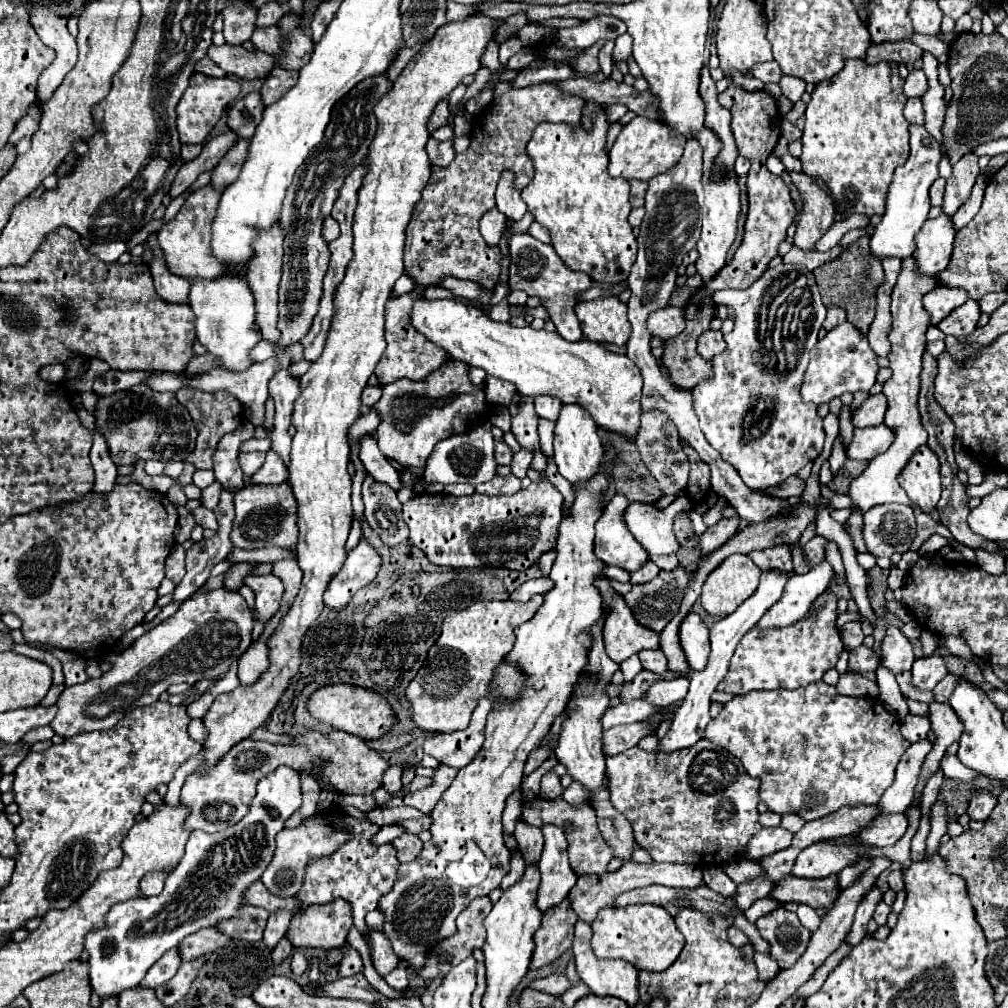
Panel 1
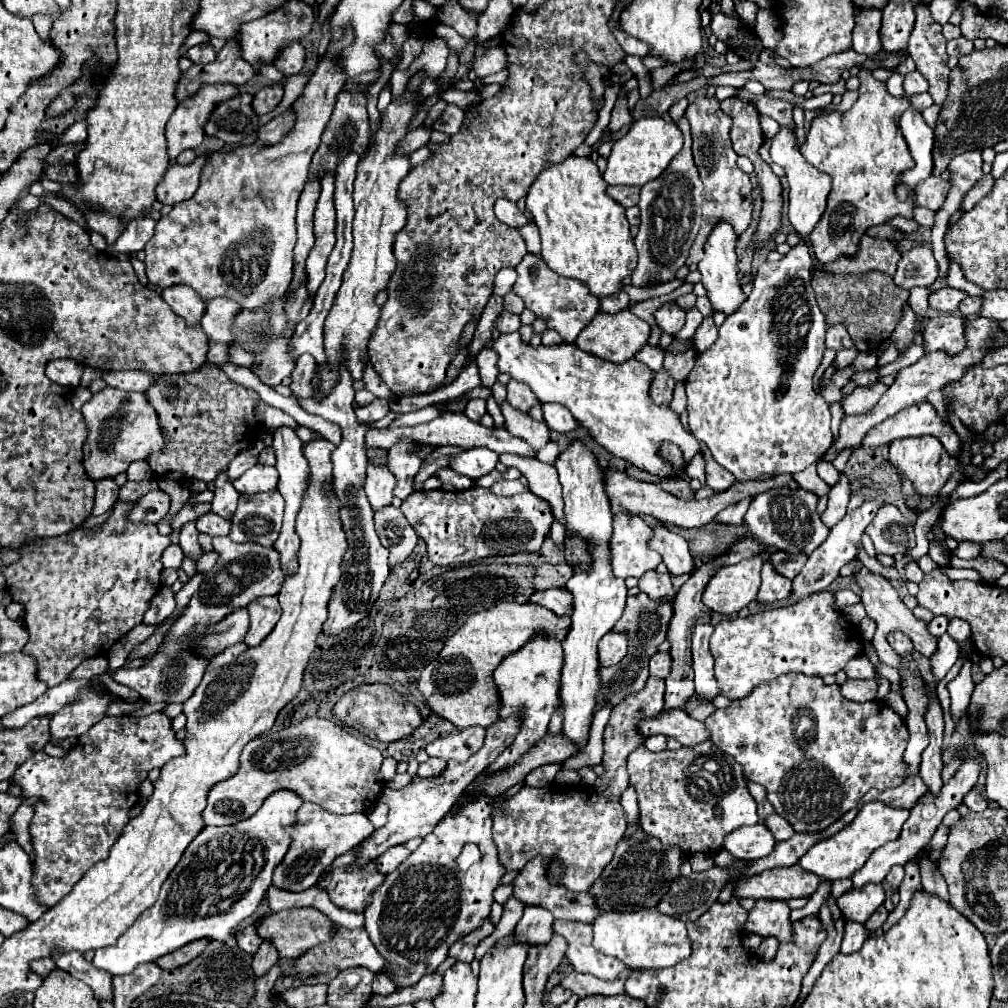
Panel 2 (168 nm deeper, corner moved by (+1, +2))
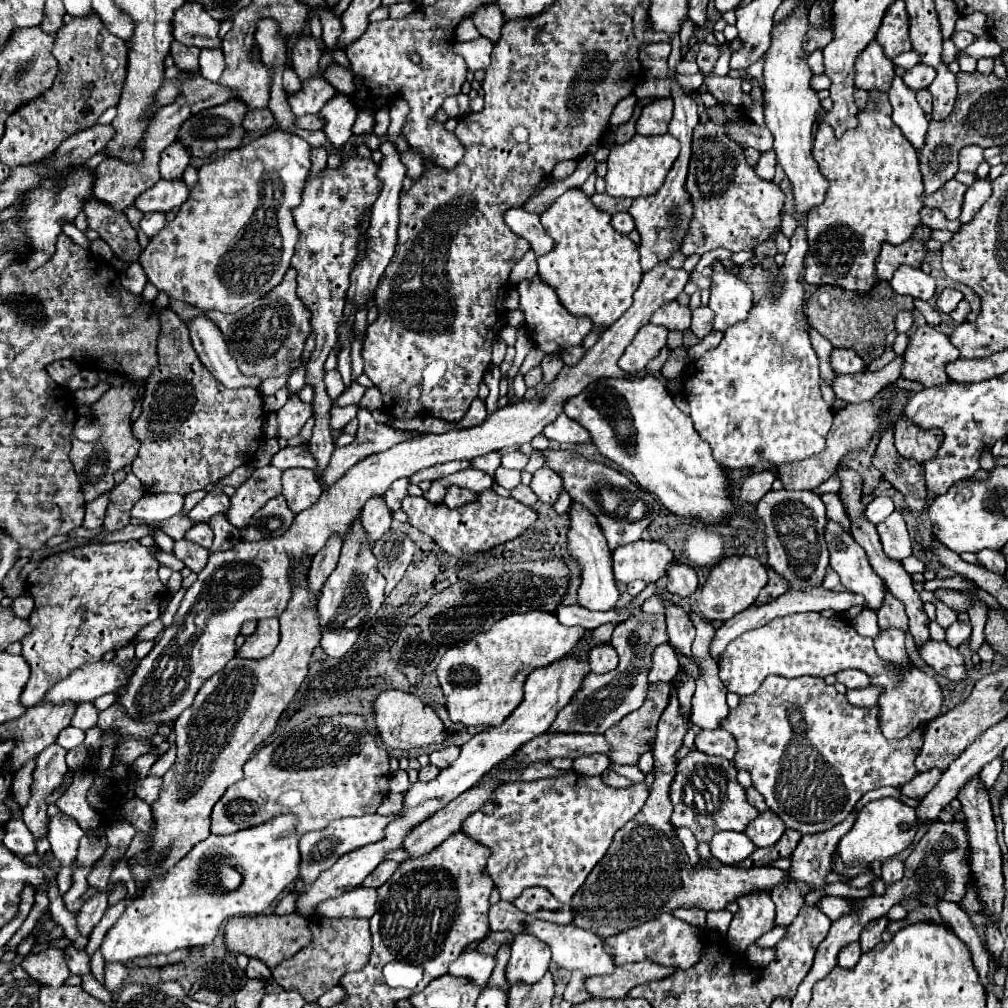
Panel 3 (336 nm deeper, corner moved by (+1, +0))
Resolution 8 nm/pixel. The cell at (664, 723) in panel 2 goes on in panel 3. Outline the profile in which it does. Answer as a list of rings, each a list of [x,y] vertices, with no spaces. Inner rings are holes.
[[[723,728],[699,732],[695,738],[695,746],[697,746],[697,750],[701,750],[709,756],[721,756],[727,760],[733,760],[735,752],[737,752],[735,738]]]

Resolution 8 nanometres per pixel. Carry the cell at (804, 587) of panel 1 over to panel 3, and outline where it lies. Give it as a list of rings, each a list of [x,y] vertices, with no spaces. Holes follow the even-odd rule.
[[[877,496],[865,510],[865,518],[869,518],[873,524],[883,522],[893,512],[893,500],[889,496]]]

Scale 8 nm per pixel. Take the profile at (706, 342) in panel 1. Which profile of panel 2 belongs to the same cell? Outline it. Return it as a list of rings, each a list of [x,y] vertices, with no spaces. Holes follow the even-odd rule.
[[[711,316],[705,318],[705,320],[701,322],[701,326],[697,328],[695,336],[693,336],[695,350],[697,350],[697,352],[705,352],[707,348],[713,346],[713,342],[717,342],[717,336],[719,336],[719,334],[717,334],[717,326],[715,326],[713,318],[711,318]]]

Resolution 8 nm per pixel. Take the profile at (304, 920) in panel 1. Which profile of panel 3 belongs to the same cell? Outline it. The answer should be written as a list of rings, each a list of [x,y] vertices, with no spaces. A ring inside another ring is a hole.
[[[287,914],[287,916],[243,916],[243,918],[231,918],[225,924],[225,946],[231,954],[245,954],[249,958],[257,958],[265,962],[269,968],[277,966],[281,960],[291,958],[297,954],[303,946],[311,942],[309,922],[299,914]]]

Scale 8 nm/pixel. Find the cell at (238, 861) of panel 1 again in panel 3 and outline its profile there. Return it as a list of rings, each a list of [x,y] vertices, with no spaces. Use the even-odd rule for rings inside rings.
[[[291,814],[229,836],[211,834],[171,866],[165,876],[153,878],[145,892],[131,900],[101,944],[105,962],[127,964],[137,956],[211,944],[225,920],[267,912],[271,902],[297,880],[299,862],[299,836],[295,834],[295,816]],[[225,864],[237,866],[237,872],[243,876],[235,890],[227,890],[221,884],[221,866]]]

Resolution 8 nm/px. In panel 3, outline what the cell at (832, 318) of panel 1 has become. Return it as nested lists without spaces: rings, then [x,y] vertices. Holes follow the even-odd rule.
[[[835,348],[831,354],[831,366],[843,374],[853,374],[853,372],[865,370],[863,360],[853,350],[839,350],[839,348]]]

